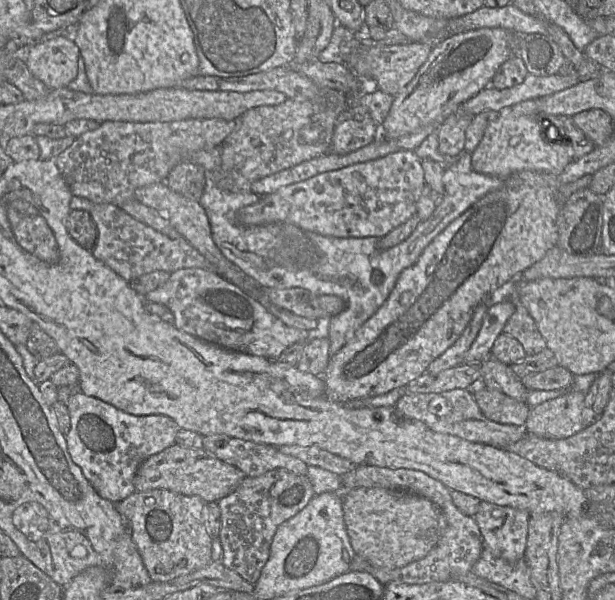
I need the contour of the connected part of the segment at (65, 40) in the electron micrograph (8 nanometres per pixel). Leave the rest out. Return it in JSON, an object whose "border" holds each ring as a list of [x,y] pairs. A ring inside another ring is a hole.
{"border":[[[69,34],[47,35],[24,50],[31,73],[50,90],[67,87],[77,76],[80,50]]]}

